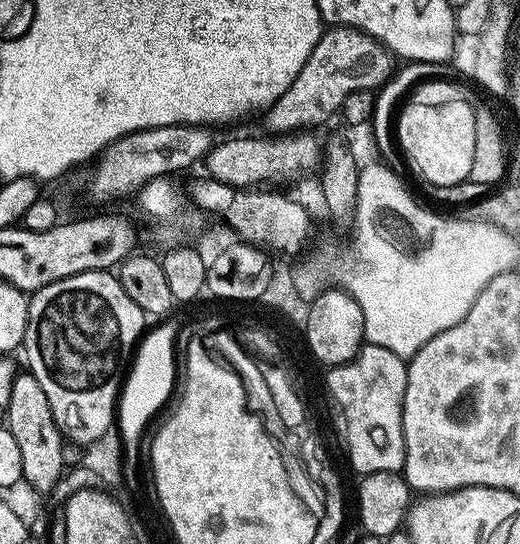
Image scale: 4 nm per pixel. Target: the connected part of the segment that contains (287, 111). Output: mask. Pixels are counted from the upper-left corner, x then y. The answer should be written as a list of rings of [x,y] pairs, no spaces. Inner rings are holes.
[[[330,27],[322,31],[311,58],[303,62],[303,70],[291,82],[289,89],[268,107],[265,124],[270,133],[284,134],[316,129],[316,124],[338,115],[343,98],[355,90],[380,89],[393,75],[395,60],[388,49],[354,28]]]

